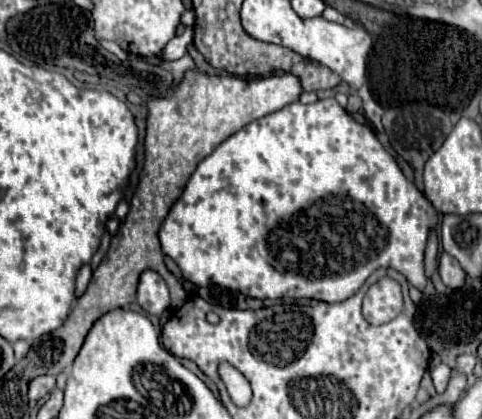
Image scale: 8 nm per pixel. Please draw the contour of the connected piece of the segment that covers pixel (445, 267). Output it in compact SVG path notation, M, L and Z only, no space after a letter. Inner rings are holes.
M441 252L439 256L439 274L449 288L461 288L465 282L465 272L461 270L459 262L445 252Z

